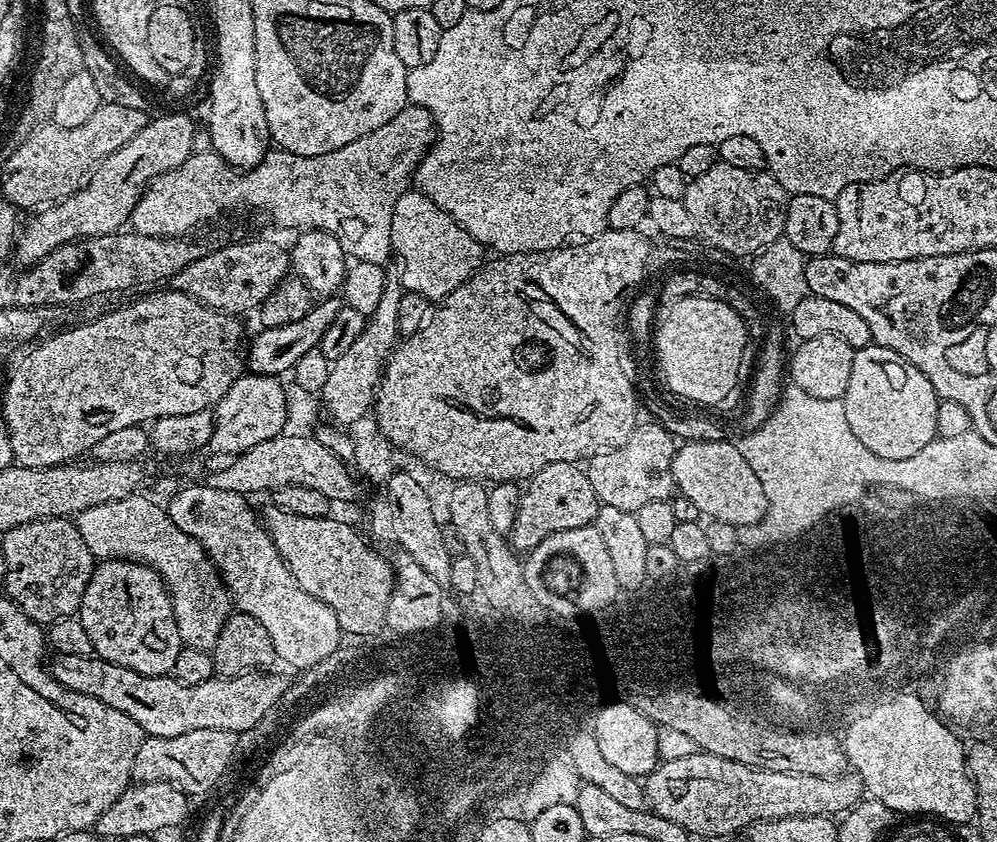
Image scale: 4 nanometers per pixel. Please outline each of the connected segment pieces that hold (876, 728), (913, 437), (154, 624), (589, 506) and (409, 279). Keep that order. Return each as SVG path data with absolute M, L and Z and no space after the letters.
M900 690L895 694L861 711L842 732L848 768L859 776L871 799L885 803L896 814L929 812L949 820L952 826L969 823L976 814L976 784L968 777L965 745L960 745L959 735L914 693Z
M871 343L856 349L850 386L846 386L842 403L854 434L880 458L906 459L937 437L938 397L934 386L930 386L922 370L889 348Z
M112 558L101 559L93 567L90 582L82 594L78 615L82 622L82 630L86 630L86 634L90 637L93 653L106 662L126 666L126 670L134 670L138 674L146 674L147 676L169 675L182 647L178 622L174 618L171 592L165 584L158 586L154 582L154 598L150 592L150 620L138 620L134 614L128 630L122 630L122 622L120 622L120 632L116 632L116 636L112 638L112 636L108 636L108 618L110 618L108 608L104 608L108 604L106 596L104 596L104 580L112 578L112 572L114 572Z
M554 462L531 476L521 491L518 514L510 533L510 544L517 553L524 554L550 534L587 528L595 521L600 506L600 499L594 494L594 486L590 486L587 471L579 463Z
M405 190L398 198L390 234L395 259L400 259L400 282L405 292L422 294L427 300L445 300L481 267L482 245L453 216L446 214L446 210L442 210L419 190Z

